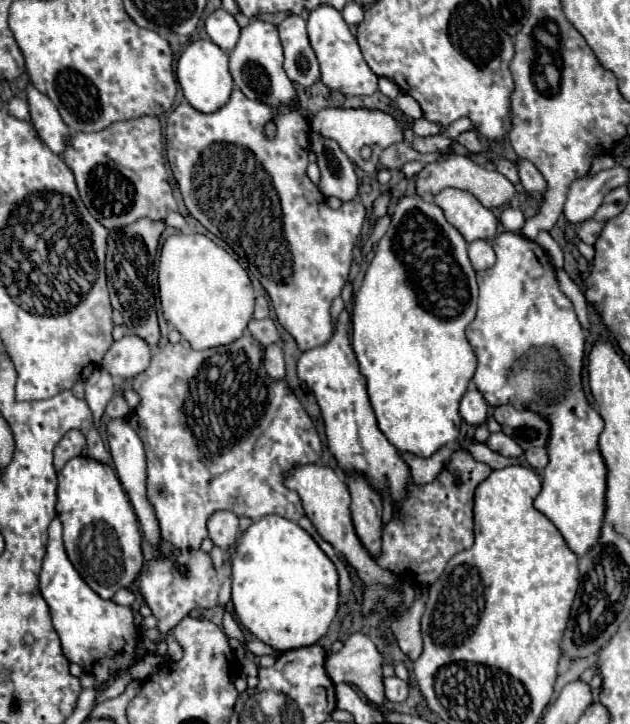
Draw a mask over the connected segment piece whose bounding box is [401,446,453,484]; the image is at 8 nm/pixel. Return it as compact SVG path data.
M439 448L433 456L429 458L421 458L421 456L409 456L409 452L401 452L401 458L405 460L405 464L409 466L409 474L411 474L411 482L413 484L427 484L433 482L435 476L445 468L445 462L451 456L451 448Z

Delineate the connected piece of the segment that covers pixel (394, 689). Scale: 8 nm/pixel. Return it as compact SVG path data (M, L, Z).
M397 676L385 678L385 698L391 702L405 702L407 694L409 694L409 684L399 680Z

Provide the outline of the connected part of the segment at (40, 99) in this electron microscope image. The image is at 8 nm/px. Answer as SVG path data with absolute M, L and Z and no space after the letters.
M31 84L27 88L27 102L31 110L31 124L35 126L37 134L55 154L61 156L65 152L65 146L69 144L69 128L63 124L57 108Z

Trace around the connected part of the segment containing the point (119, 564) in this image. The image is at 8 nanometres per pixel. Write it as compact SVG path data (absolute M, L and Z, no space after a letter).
M87 456L71 458L65 468L59 472L59 486L57 486L57 518L63 524L63 542L67 556L79 576L101 596L113 598L119 588L129 588L137 572L141 572L141 564L145 564L141 552L141 534L137 526L137 516L129 504L127 494L121 488L121 482L115 470L109 464L101 464Z

